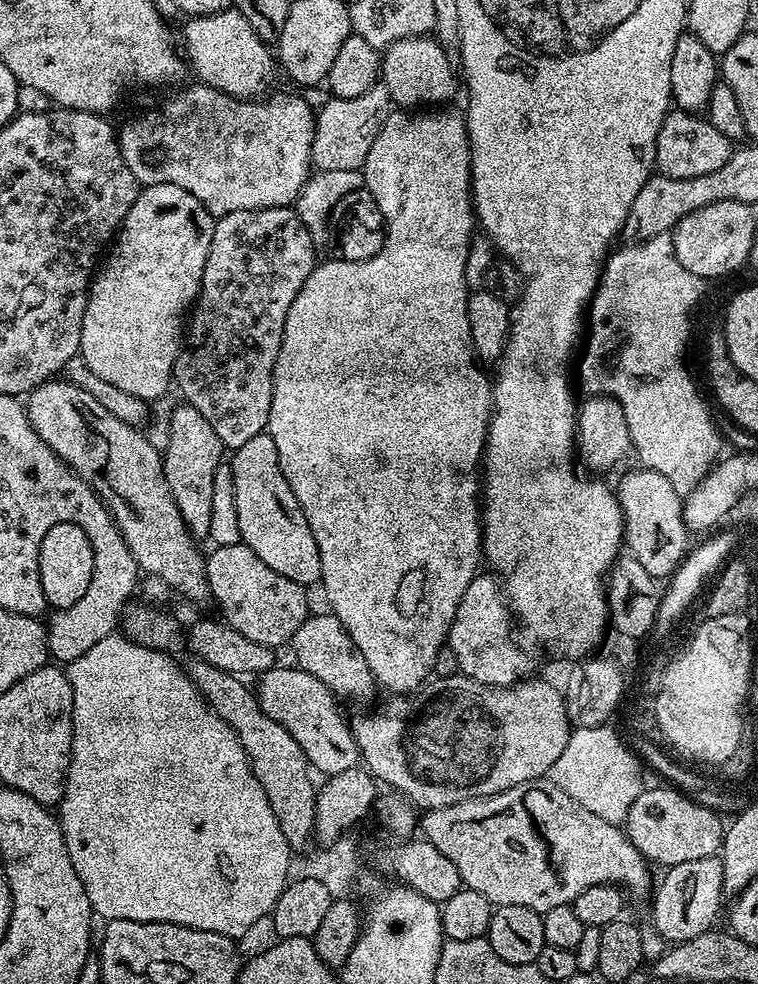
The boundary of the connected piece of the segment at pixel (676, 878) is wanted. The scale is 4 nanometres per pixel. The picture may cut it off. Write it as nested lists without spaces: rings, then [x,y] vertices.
[[[719,855],[707,856],[706,858],[694,858],[691,862],[678,862],[667,869],[664,877],[659,877],[654,891],[651,893],[652,900],[652,924],[655,935],[663,938],[665,942],[680,944],[684,940],[698,938],[698,934],[706,934],[713,931],[716,915],[720,912],[720,899],[725,899],[723,888],[723,862]]]

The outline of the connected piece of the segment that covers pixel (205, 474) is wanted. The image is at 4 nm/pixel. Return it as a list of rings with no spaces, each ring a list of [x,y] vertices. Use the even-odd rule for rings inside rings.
[[[180,402],[170,412],[168,444],[162,449],[162,455],[166,486],[170,486],[174,502],[178,502],[178,514],[182,514],[182,522],[186,522],[193,540],[207,541],[210,534],[210,497],[214,494],[214,474],[226,460],[224,444],[218,434],[214,434],[214,426],[210,426],[210,422],[206,422],[206,418],[202,418],[194,406]]]

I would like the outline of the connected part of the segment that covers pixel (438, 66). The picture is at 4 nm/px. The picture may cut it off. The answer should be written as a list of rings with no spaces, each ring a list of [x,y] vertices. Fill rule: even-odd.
[[[431,35],[408,36],[383,49],[380,80],[387,99],[404,110],[420,110],[425,106],[444,106],[456,96],[458,72],[446,58],[442,46]]]

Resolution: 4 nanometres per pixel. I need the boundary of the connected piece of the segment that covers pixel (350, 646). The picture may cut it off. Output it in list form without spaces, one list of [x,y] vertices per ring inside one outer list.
[[[327,611],[309,615],[307,620],[298,626],[298,630],[292,635],[290,649],[296,655],[295,667],[306,670],[318,678],[343,701],[346,700],[368,700],[375,692],[378,685],[372,676],[370,666],[366,666],[366,658],[362,658],[362,650],[354,646],[354,638],[346,634],[342,622]]]

